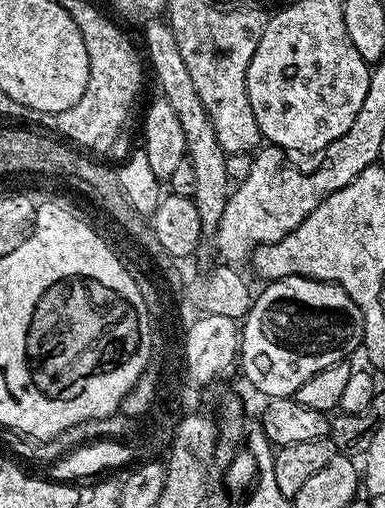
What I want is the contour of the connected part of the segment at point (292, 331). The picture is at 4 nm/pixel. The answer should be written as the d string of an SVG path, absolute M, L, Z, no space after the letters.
M282 277L264 286L252 300L251 309L241 325L243 373L253 388L264 393L264 398L294 395L305 379L317 375L317 371L325 371L325 367L333 367L333 363L348 360L352 356L350 353L362 346L361 311L357 303L345 295L341 286L332 285L329 281L314 281L308 277Z

